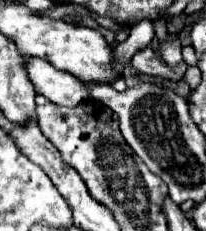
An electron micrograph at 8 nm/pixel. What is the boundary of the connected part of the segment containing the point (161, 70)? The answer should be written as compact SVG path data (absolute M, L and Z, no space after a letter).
M151 46L145 48L145 50L141 50L141 52L137 52L137 54L133 56L131 64L133 64L139 72L143 72L143 74L149 74L149 76L161 76L161 78L173 80L173 82L183 80L185 72L187 72L187 68L189 68L185 62L181 62L181 68L169 68L169 66L153 52Z

